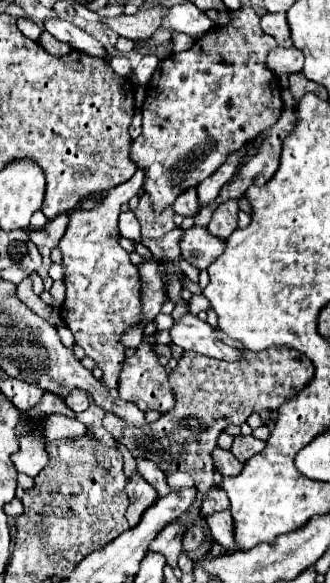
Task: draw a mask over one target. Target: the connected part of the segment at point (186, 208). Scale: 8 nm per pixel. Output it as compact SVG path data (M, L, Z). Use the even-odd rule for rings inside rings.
M186 189L186 193L180 193L174 201L174 211L184 217L194 217L198 213L198 197L196 189Z

